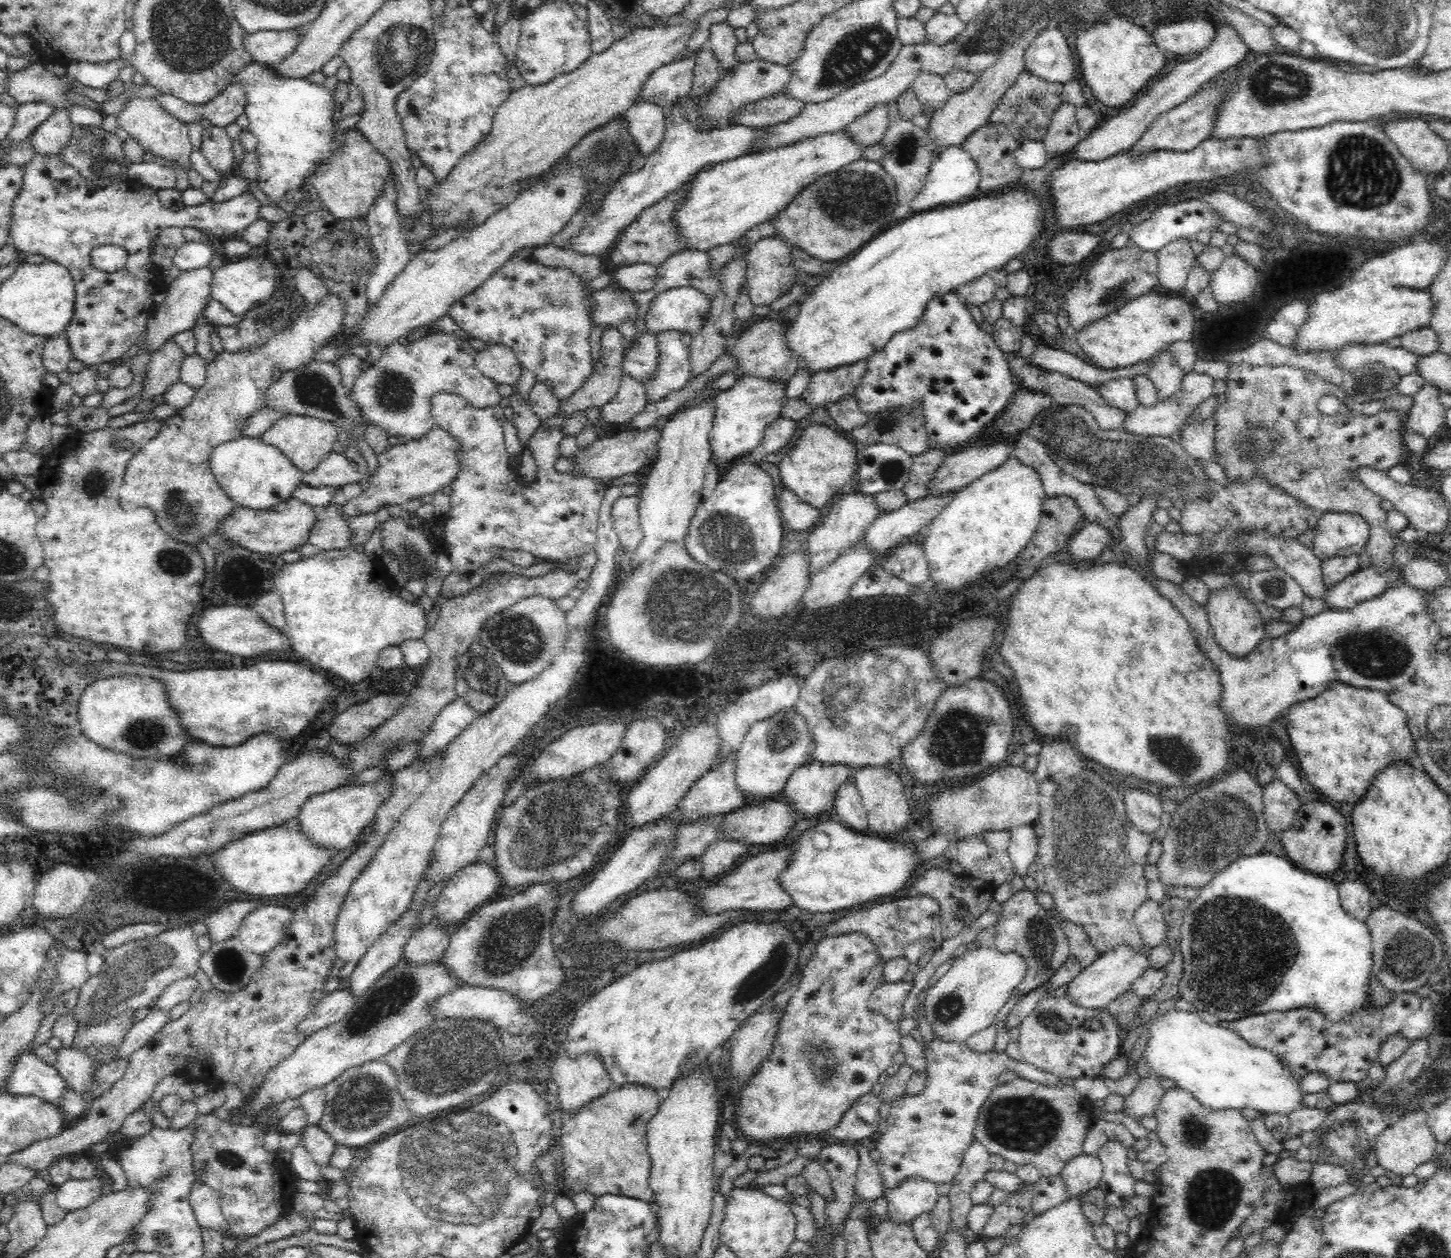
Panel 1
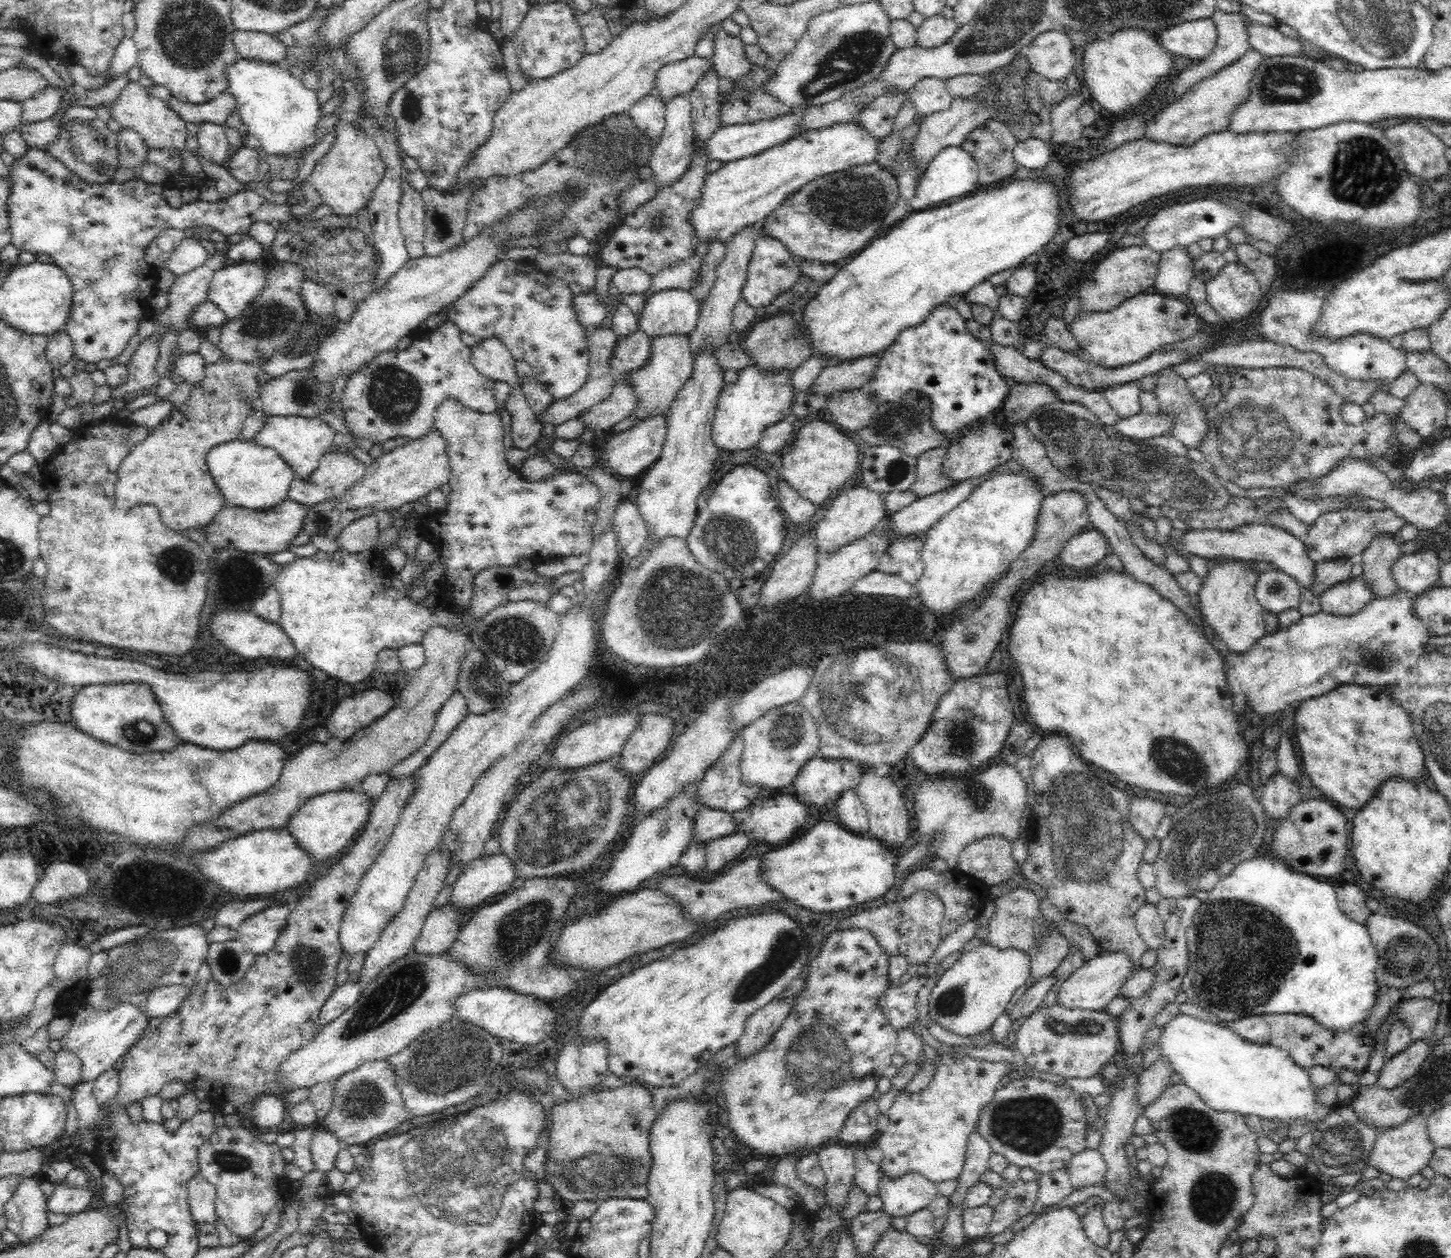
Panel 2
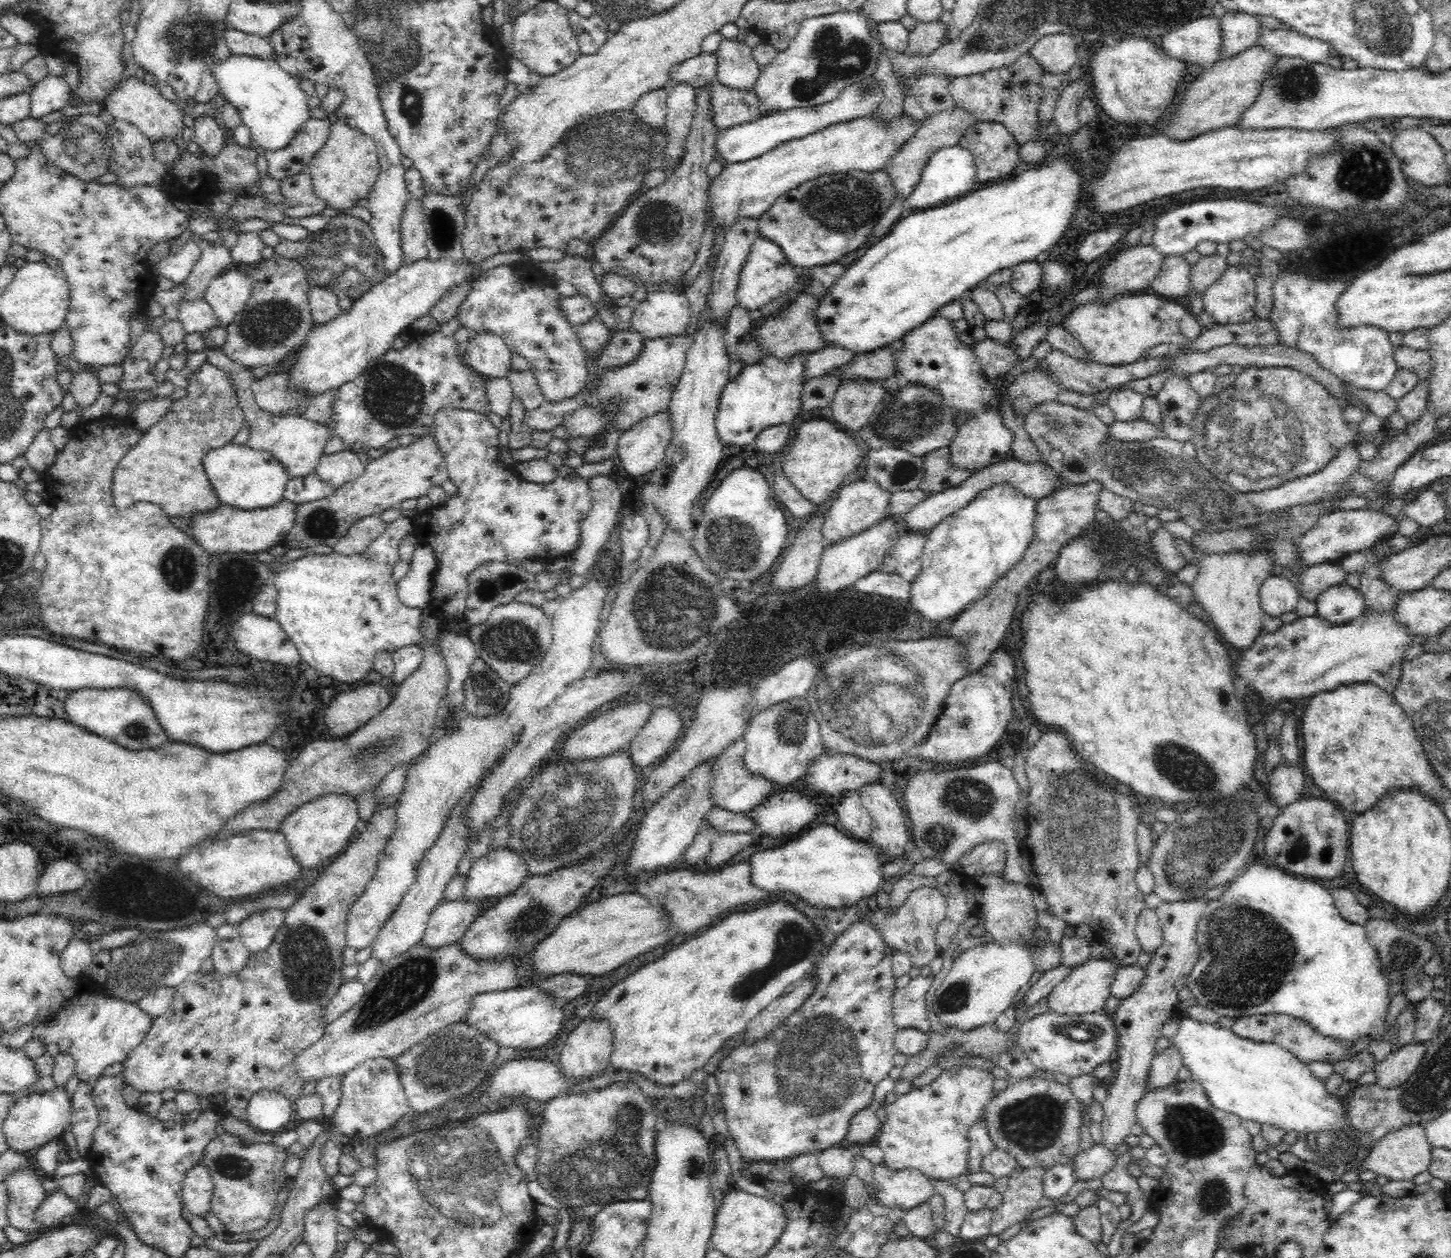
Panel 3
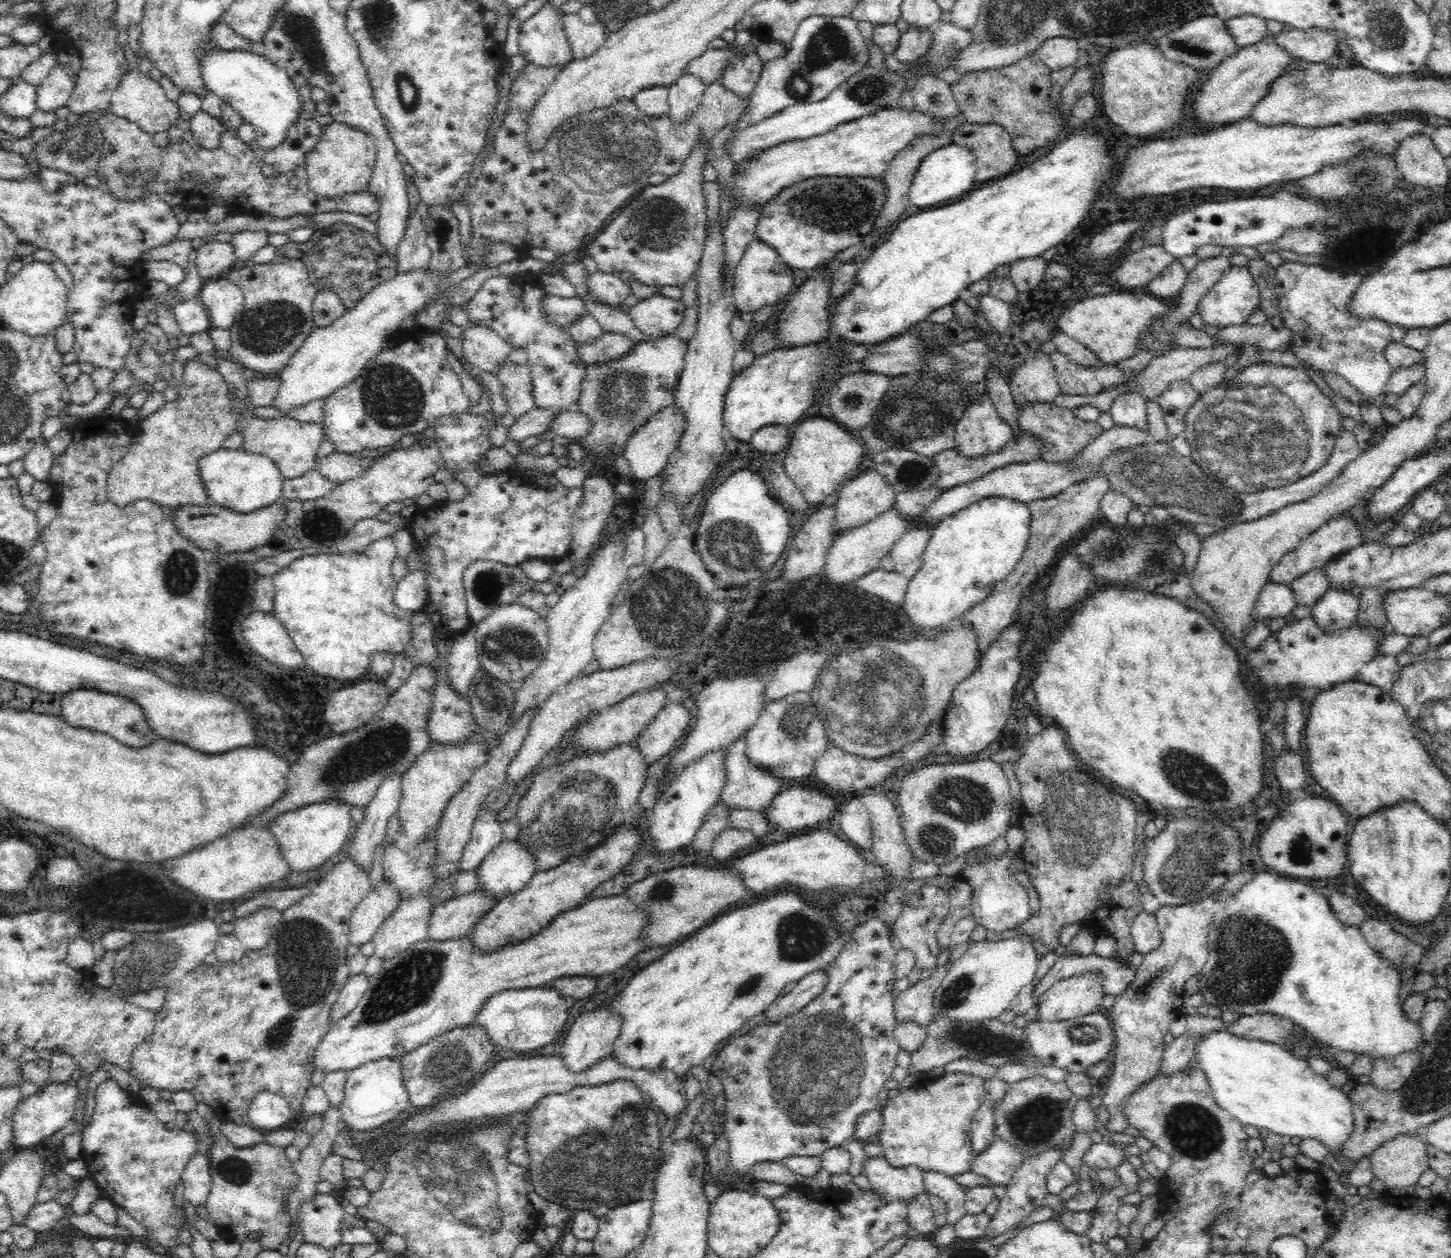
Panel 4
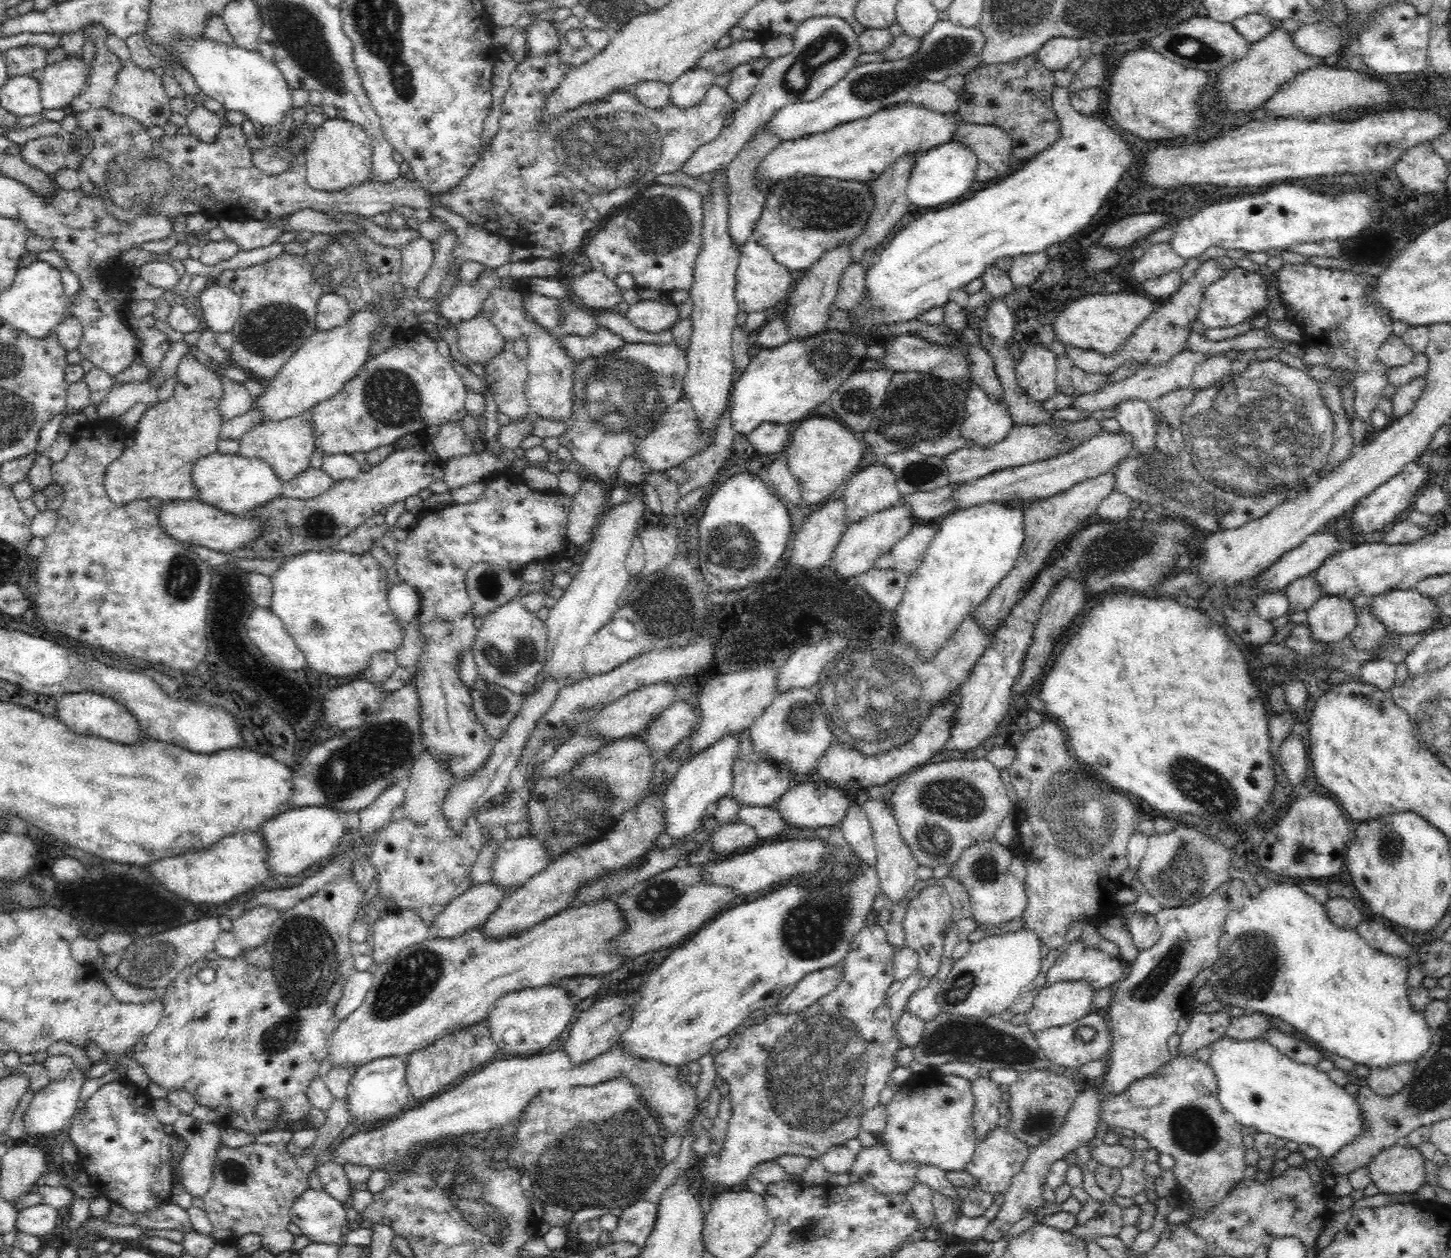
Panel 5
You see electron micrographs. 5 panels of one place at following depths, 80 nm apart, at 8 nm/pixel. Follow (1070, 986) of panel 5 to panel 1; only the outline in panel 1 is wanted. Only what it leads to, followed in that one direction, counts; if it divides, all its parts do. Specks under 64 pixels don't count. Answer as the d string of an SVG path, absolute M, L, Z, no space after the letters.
M1130 945L1115 946L1112 950L1099 954L1089 966L1086 966L1067 983L1064 997L1071 998L1072 1005L1090 1009L1103 1009L1115 998L1124 994L1148 967L1148 948L1134 950Z

